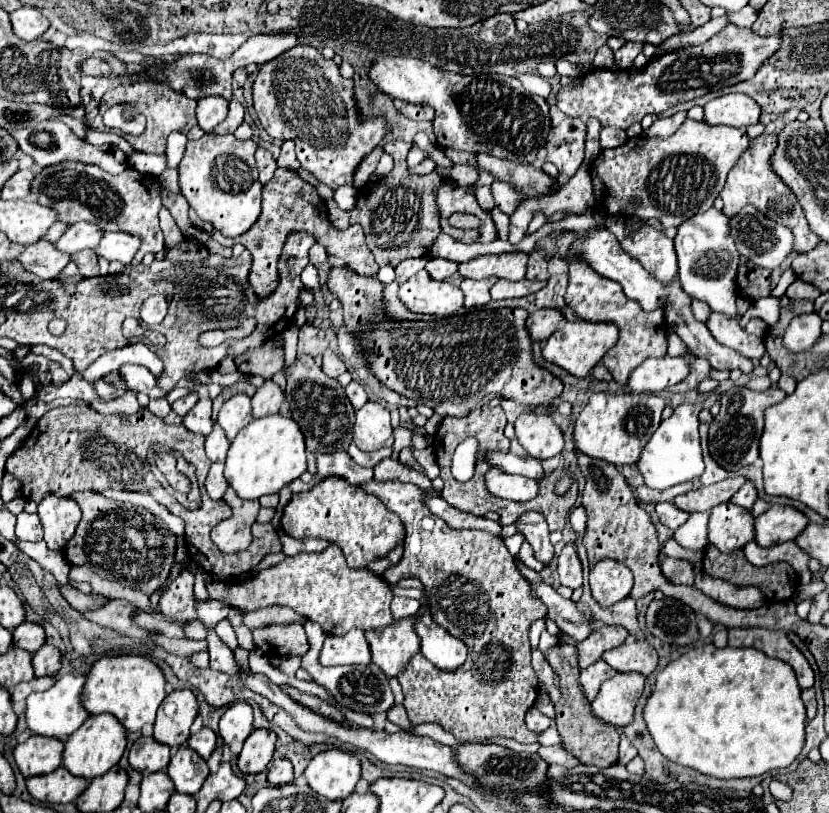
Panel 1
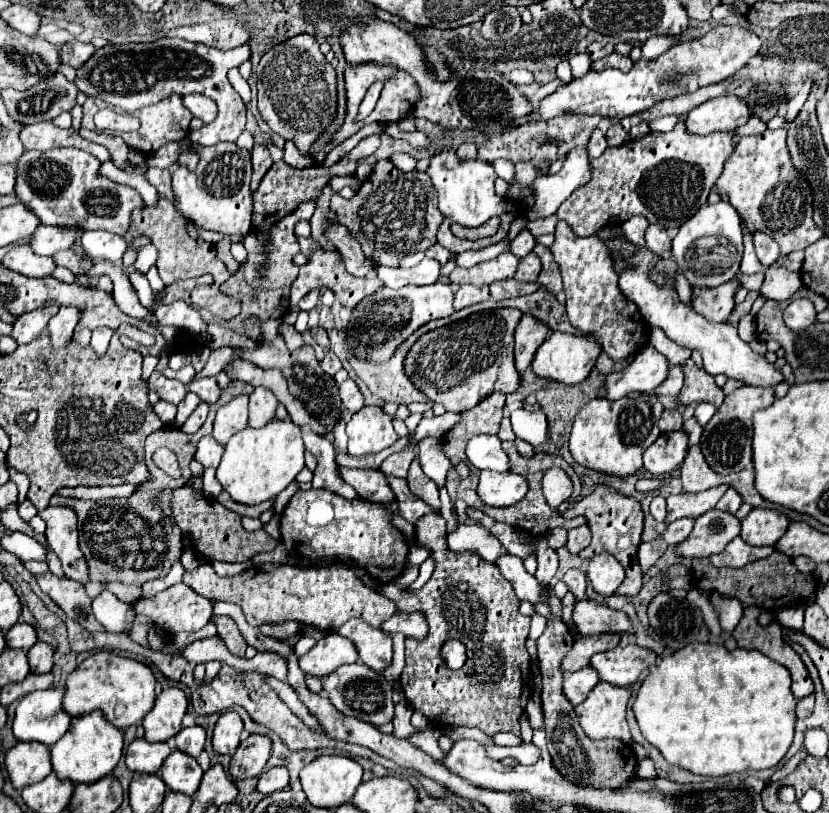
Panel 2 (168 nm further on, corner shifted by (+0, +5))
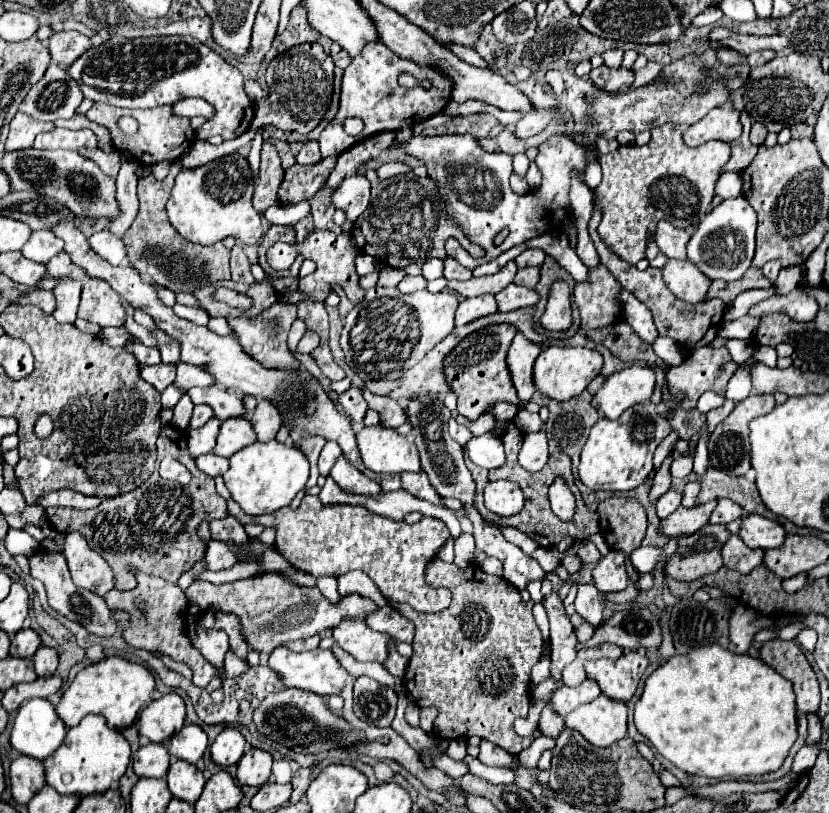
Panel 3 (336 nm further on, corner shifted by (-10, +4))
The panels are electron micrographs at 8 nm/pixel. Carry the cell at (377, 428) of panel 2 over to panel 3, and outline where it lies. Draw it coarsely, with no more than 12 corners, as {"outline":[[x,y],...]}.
{"outline":[[395,428],[357,432],[363,464],[383,474],[417,472],[419,452]]}

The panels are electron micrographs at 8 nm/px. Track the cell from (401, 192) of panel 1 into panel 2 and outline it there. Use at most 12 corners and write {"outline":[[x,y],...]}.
{"outline":[[389,159],[331,209],[367,259],[399,267],[433,247],[429,177]]}

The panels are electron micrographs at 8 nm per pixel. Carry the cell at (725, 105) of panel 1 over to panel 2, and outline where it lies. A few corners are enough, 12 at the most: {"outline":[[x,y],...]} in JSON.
{"outline":[[717,97],[685,117],[691,135],[733,133],[751,117],[739,97]]}

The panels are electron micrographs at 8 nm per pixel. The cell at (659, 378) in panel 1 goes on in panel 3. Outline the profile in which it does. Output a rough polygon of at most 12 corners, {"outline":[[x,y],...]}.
{"outline":[[627,366],[593,396],[601,416],[619,418],[655,390],[655,370]]}

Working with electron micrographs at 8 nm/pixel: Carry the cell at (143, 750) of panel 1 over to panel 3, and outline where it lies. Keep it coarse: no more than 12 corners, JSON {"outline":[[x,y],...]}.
{"outline":[[163,744],[133,756],[139,778],[165,778],[171,756]]}

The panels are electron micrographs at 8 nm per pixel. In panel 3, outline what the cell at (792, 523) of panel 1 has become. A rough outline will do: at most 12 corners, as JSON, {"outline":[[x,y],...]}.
{"outline":[[749,514],[741,540],[749,548],[779,548],[785,528]]}

